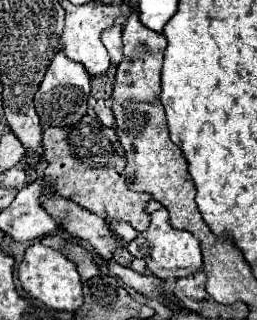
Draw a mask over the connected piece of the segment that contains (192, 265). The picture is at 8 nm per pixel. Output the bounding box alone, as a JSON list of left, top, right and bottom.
[126,209,202,281]

